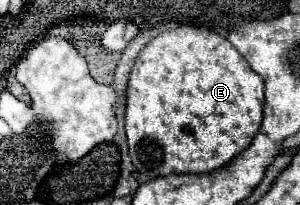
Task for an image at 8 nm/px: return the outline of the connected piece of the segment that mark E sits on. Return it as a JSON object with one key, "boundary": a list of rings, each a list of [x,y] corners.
{"boundary":[[[178,26],[176,30],[162,32],[140,50],[140,54],[138,54],[134,66],[132,66],[130,78],[128,78],[124,128],[126,128],[126,136],[128,136],[132,164],[142,174],[146,174],[148,178],[170,176],[170,174],[208,174],[208,172],[228,164],[234,156],[238,156],[252,142],[252,138],[256,136],[256,132],[262,124],[262,102],[264,102],[264,82],[262,82],[262,78],[248,66],[244,56],[224,36],[220,36],[220,34],[216,34],[208,28],[202,28],[202,26]]]}

